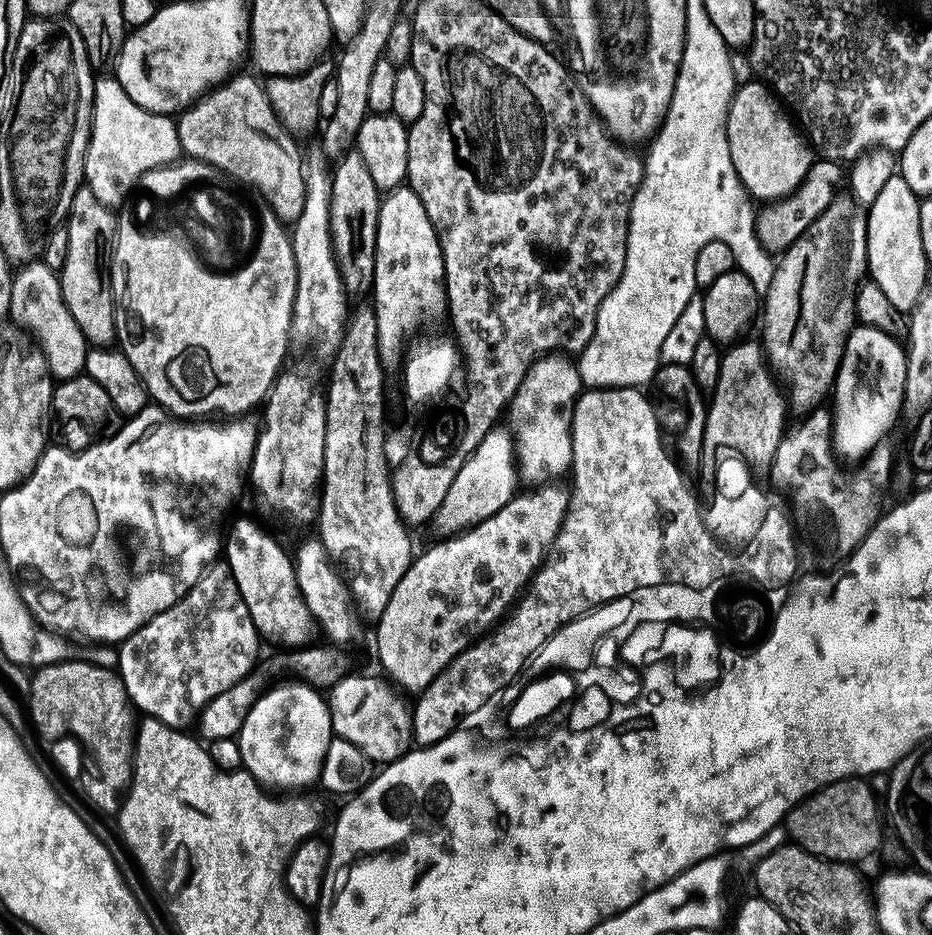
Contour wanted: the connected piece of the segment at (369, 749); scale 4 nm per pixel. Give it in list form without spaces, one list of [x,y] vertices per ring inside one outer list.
[[[346,675],[332,685],[326,699],[333,733],[339,739],[354,742],[354,746],[358,746],[358,750],[362,750],[373,765],[383,766],[413,747],[412,708],[387,679],[377,676]]]

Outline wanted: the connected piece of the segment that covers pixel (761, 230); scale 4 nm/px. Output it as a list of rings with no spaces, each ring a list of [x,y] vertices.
[[[817,159],[807,172],[806,178],[791,195],[773,204],[763,205],[761,207],[763,209],[757,211],[754,218],[756,237],[767,252],[770,254],[783,252],[824,212],[829,202],[835,199],[834,185],[840,183],[841,180],[843,183],[844,170],[842,172],[841,168],[843,167],[837,161]]]

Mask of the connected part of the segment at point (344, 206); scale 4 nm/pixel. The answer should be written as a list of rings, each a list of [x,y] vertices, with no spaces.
[[[356,151],[345,152],[335,164],[330,172],[330,234],[340,278],[349,293],[356,292],[359,288],[368,290],[371,289],[374,278],[374,254],[382,194],[370,178],[366,162],[362,162]]]

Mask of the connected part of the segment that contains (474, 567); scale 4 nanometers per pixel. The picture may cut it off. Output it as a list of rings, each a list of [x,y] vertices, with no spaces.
[[[545,482],[528,491],[532,492],[521,491],[513,496],[509,504],[498,510],[498,514],[474,527],[437,539],[437,544],[413,559],[398,586],[394,586],[394,594],[390,594],[390,602],[386,602],[386,610],[382,610],[375,624],[376,656],[384,667],[383,675],[397,689],[411,694],[423,692],[454,658],[458,658],[458,654],[462,654],[462,650],[495,628],[531,584],[532,576],[540,569],[562,526],[570,492],[560,482]]]

